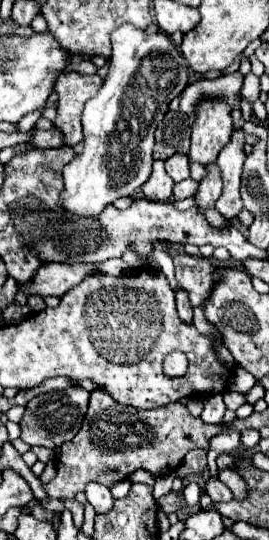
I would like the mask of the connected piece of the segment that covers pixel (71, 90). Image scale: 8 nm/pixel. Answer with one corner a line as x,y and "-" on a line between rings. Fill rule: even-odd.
66,71
58,77
58,83
54,83
54,89
58,93
58,117
54,125
64,133
66,145
76,145
82,141
82,111
88,99
88,81
94,87
100,87
104,81
98,75
82,75
78,71

